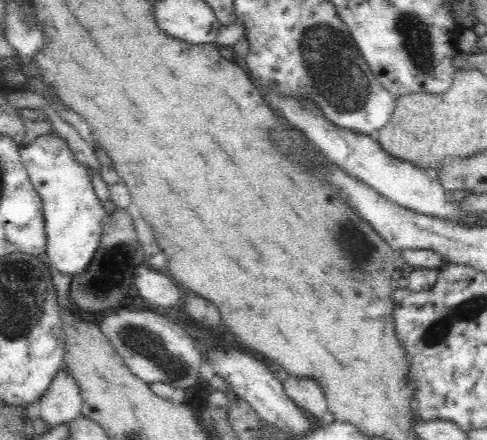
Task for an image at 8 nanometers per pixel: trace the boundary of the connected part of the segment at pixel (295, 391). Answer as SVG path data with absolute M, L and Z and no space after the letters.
M288 376L283 385L286 396L298 408L318 419L322 419L324 414L326 414L327 400L324 391L314 380Z

